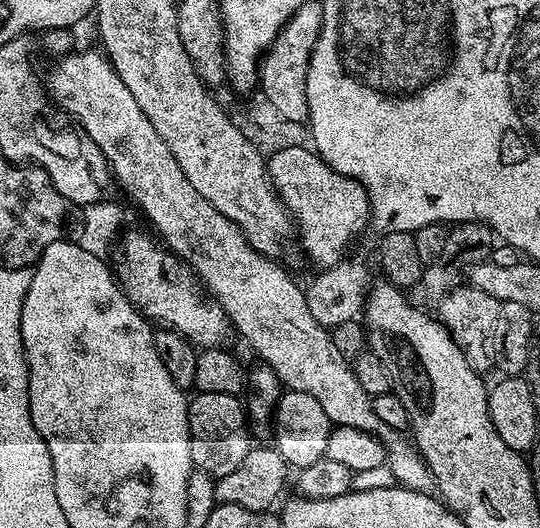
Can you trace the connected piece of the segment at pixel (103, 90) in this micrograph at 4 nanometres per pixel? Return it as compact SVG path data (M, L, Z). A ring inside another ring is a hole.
M98 49L77 51L61 56L51 65L46 79L44 75L45 94L51 95L55 105L60 110L67 111L83 127L81 130L85 138L91 139L101 149L104 157L110 162L110 170L114 172L117 186L123 187L130 194L131 201L146 214L147 221L155 227L153 230L157 238L198 276L203 288L209 292L214 302L221 305L231 326L236 327L251 349L259 355L257 358L274 370L278 382L285 390L308 393L308 397L316 397L324 413L328 413L331 424L364 429L377 435L386 444L390 474L397 486L407 487L413 491L433 492L436 484L428 465L417 450L408 446L408 443L406 448L403 436L399 432L384 425L384 421L376 417L370 405L371 396L366 394L360 381L356 381L353 366L347 360L346 363L342 360L342 355L338 352L341 351L339 344L335 343L333 334L312 317L305 290L301 286L298 288L297 281L284 268L277 267L274 264L277 262L273 258L252 249L252 245L248 245L244 233L238 226L228 221L224 213L208 205L208 201L204 201L204 197L200 197L196 189L192 189L188 177L180 173L176 157L168 153L168 145L164 145L160 133L152 129L152 121L144 117L144 109L136 105L136 97L128 93L128 85L120 81L116 69L105 54Z

